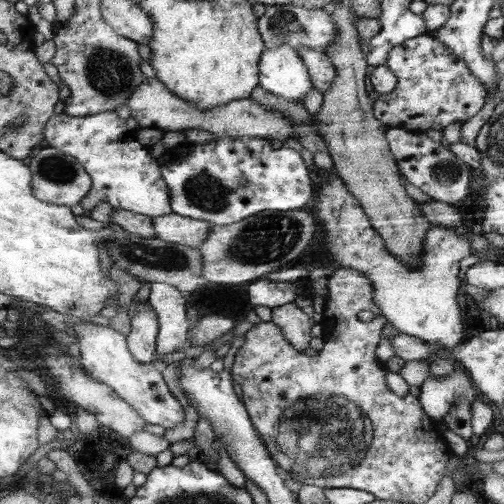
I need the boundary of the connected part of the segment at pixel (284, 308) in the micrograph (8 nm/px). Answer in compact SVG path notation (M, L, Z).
M293 300L288 304L273 308L271 312L271 321L298 352L310 348L310 340L313 338L310 330L313 322Z

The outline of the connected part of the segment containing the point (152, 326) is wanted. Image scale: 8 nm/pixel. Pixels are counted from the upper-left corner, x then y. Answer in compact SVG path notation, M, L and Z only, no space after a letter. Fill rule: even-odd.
M145 301L138 302L138 314L131 319L131 331L128 333L129 351L142 364L150 365L154 354L157 354L159 326L155 310L146 309Z

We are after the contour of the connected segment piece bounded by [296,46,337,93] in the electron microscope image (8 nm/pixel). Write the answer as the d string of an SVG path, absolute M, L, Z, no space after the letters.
M305 46L296 48L305 67L308 69L310 80L316 90L324 93L331 88L337 72L334 63L326 52L320 52Z

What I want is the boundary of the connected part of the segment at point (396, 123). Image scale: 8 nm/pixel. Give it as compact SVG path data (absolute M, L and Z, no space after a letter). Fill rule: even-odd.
M426 33L405 40L400 46L392 49L384 64L393 69L397 76L397 87L388 94L378 95L378 99L373 101L373 112L388 129L404 128L404 130L425 135L427 135L428 128L442 132L450 124L460 123L463 126L466 122L470 122L470 118L476 116L486 104L487 88L473 73L469 65L453 53L442 41L434 39L433 36Z

